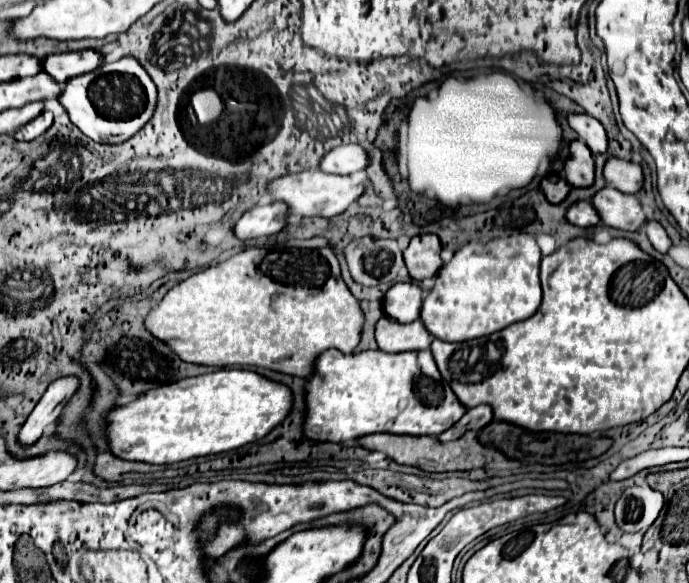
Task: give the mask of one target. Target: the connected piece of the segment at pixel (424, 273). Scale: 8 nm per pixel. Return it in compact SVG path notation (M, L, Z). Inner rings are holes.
M434 234L414 236L402 256L410 278L418 282L424 278L432 278L442 268L440 240Z

